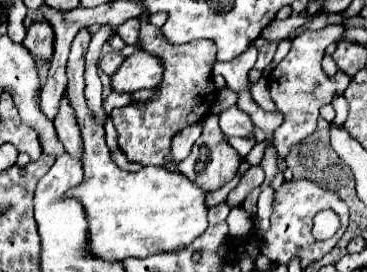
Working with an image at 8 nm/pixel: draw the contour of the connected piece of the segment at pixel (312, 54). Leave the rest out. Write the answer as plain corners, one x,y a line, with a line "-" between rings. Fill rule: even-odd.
327,26
317,32
307,30
307,32
299,34
291,42
289,54
283,58
283,62
269,76
271,98
277,104
277,108
285,114
285,122
281,128
275,130
275,142
273,142
277,152
283,158
289,154
289,148
293,148
293,144
299,144
305,136
315,132
319,108
325,104
331,104
331,100
337,94
343,94
351,82
351,78
339,78
339,74
335,78
329,78
321,70
321,60
323,60
325,48
331,42
335,42
337,36
341,36
341,26

